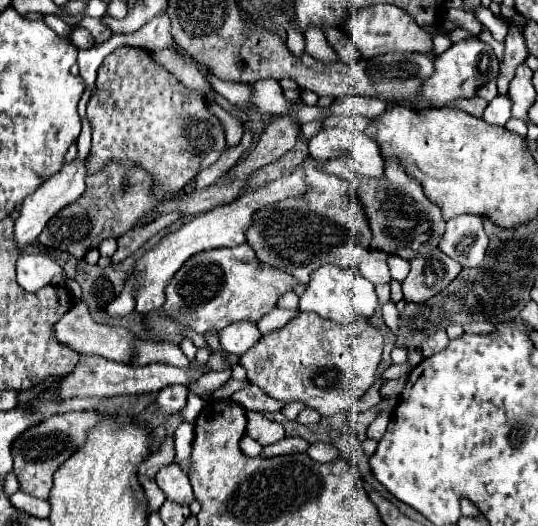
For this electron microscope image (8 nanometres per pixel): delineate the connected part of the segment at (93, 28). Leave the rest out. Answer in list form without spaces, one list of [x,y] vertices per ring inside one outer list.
[[[84,16],[78,24],[72,26],[70,34],[64,36],[64,40],[70,42],[70,40],[72,40],[72,32],[74,32],[76,28],[84,28],[84,30],[88,30],[88,32],[92,34],[92,38],[94,38],[94,44],[102,44],[102,42],[106,42],[106,40],[110,40],[110,38],[114,36],[114,32],[102,22],[102,18],[90,18],[90,16]]]

